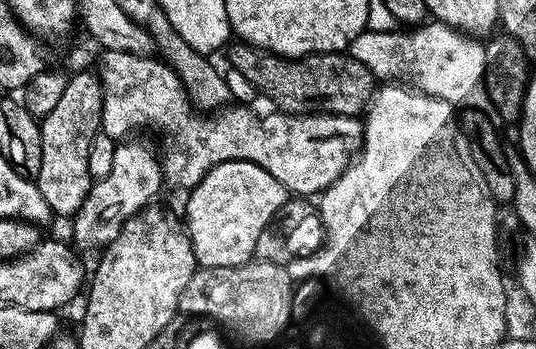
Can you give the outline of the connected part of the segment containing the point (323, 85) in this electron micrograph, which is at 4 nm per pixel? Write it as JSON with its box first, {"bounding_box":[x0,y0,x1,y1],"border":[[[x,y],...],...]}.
{"bounding_box":[228,42,374,118],"border":[[[244,42],[235,44],[228,49],[228,63],[235,70],[245,74],[262,97],[274,100],[277,103],[274,105],[282,112],[301,114],[306,110],[322,108],[323,111],[330,112],[330,117],[350,118],[349,116],[355,115],[357,111],[362,111],[361,92],[374,87],[374,73],[362,67],[361,63],[345,52],[286,58],[276,56],[273,52],[264,52],[261,48]]]}

